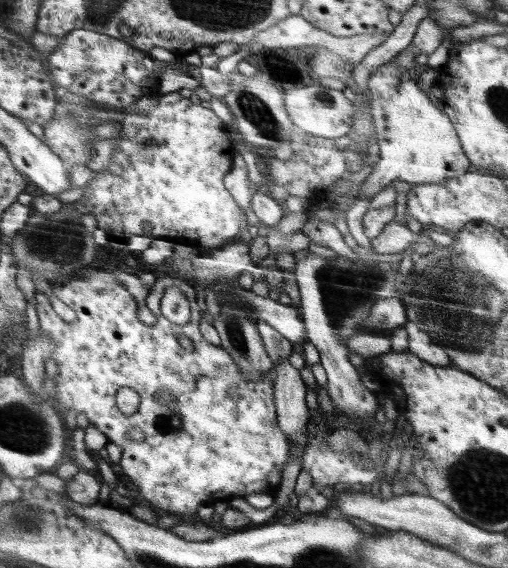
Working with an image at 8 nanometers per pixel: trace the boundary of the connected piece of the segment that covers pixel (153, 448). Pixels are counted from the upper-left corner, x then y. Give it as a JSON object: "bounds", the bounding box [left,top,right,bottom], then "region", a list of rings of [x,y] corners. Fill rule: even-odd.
{"bounds":[35,270,295,515],"region":[[[103,270],[93,271],[91,274],[87,275],[85,278],[74,279],[70,281],[67,285],[57,286],[57,289],[52,289],[51,295],[53,297],[58,297],[65,305],[68,305],[77,314],[77,321],[75,323],[67,323],[63,321],[61,317],[57,316],[55,310],[51,307],[51,302],[49,302],[49,297],[42,292],[37,291],[35,296],[36,303],[36,314],[39,317],[40,327],[42,331],[48,333],[52,337],[53,342],[57,342],[57,351],[53,353],[50,358],[57,364],[57,374],[52,380],[54,381],[56,387],[56,397],[55,401],[59,401],[59,405],[63,407],[63,411],[72,411],[73,413],[83,413],[87,419],[89,419],[90,425],[96,427],[108,438],[108,441],[115,443],[122,448],[122,456],[120,461],[121,471],[125,473],[125,477],[129,478],[132,485],[135,485],[141,497],[149,501],[151,506],[164,509],[165,511],[170,511],[173,515],[195,515],[195,511],[199,509],[199,505],[215,491],[227,491],[227,493],[241,493],[241,495],[251,495],[254,493],[271,493],[272,489],[275,489],[281,481],[281,473],[284,473],[283,467],[289,465],[289,461],[292,461],[293,447],[295,447],[295,442],[291,440],[280,429],[278,417],[275,417],[275,407],[273,407],[273,381],[269,379],[271,377],[270,370],[269,373],[263,375],[256,381],[249,380],[249,378],[244,377],[243,370],[236,365],[235,360],[231,354],[228,353],[224,347],[215,347],[211,343],[207,343],[203,339],[203,335],[199,333],[199,309],[197,309],[197,301],[195,295],[195,287],[189,287],[185,280],[180,280],[179,278],[173,277],[163,277],[157,278],[156,282],[150,289],[149,295],[146,297],[145,305],[155,314],[157,321],[153,326],[147,326],[140,322],[137,318],[137,302],[135,298],[127,289],[125,289],[125,283],[117,279],[113,274],[109,274]],[[167,287],[177,287],[185,293],[187,299],[190,301],[191,316],[190,321],[185,323],[185,325],[177,325],[167,320],[160,312],[160,301],[165,293]],[[177,334],[183,334],[189,337],[193,342],[193,350],[191,352],[182,348],[179,344],[179,339],[177,339]],[[121,387],[130,387],[133,391],[136,391],[140,397],[140,404],[133,415],[125,415],[121,413],[121,410],[116,404],[116,393]],[[168,389],[173,395],[175,395],[175,405],[174,409],[167,407],[166,405],[161,405],[161,402],[156,400],[156,395],[162,390]],[[133,427],[140,427],[141,431],[145,434],[145,439],[142,442],[134,442],[129,440],[128,431]]]}

